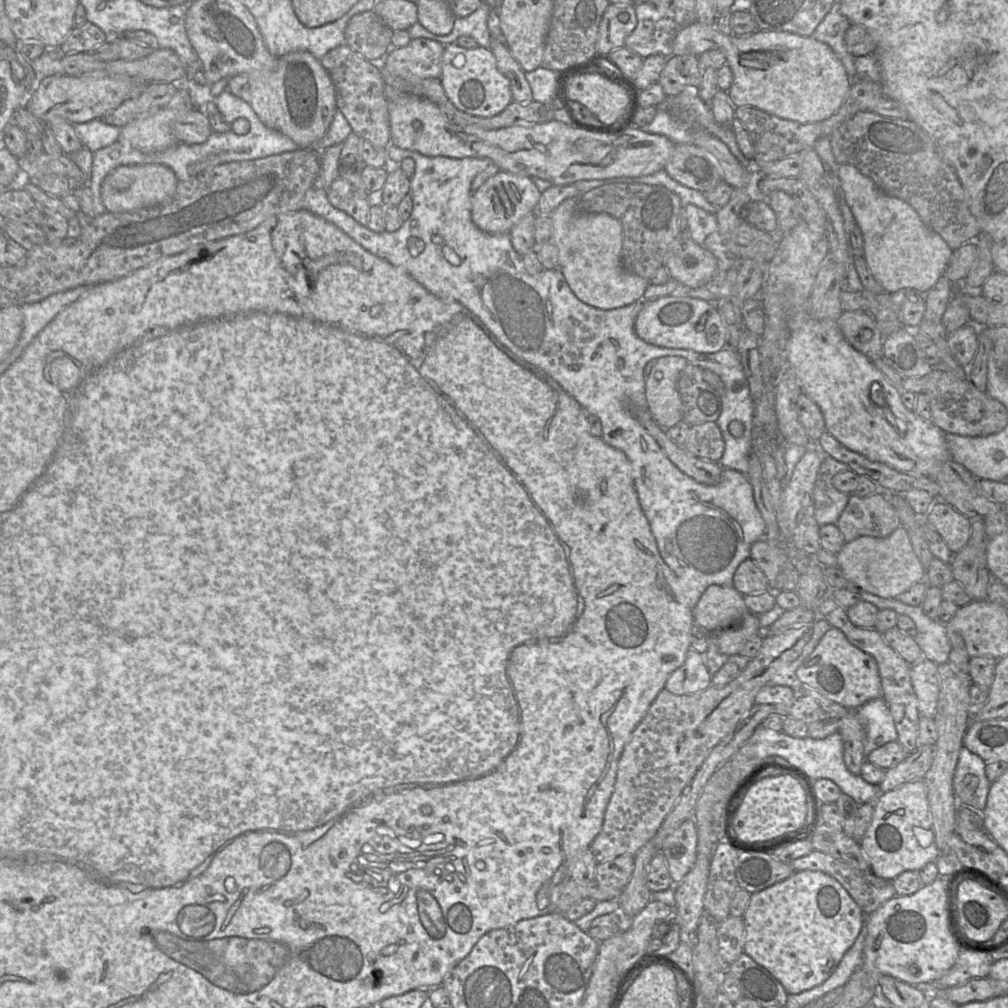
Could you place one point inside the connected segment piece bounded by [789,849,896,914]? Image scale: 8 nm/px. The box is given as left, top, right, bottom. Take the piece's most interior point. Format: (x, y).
(869, 891)

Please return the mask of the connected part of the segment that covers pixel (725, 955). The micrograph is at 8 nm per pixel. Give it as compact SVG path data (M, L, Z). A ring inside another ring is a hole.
M729 915L717 924L719 953L723 963L728 966L744 953L745 924L743 917Z

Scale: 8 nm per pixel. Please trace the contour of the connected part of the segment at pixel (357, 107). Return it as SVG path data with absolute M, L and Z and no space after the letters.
M347 44L330 50L319 61L334 85L337 109L348 121L352 132L376 148L387 148L391 143L390 125L380 66L364 59Z

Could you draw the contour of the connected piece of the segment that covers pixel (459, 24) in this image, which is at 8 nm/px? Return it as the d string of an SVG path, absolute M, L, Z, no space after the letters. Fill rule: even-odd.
M482 1L479 7L470 15L454 20L453 28L447 35L438 35L436 41L448 45L456 41L460 36L473 38L480 47L490 48L491 35L487 27L487 19L490 6Z

